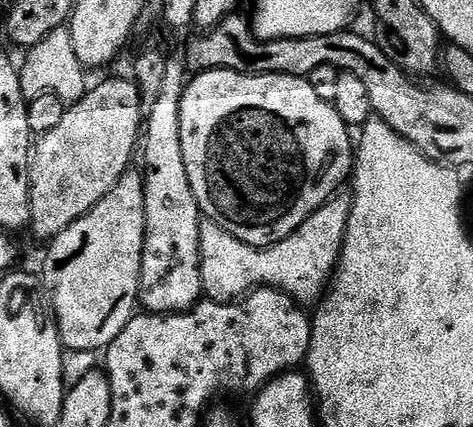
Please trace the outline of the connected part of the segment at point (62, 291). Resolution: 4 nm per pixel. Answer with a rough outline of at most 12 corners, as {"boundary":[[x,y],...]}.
{"boundary":[[129,170],[47,245],[65,349],[137,315],[144,174]]}

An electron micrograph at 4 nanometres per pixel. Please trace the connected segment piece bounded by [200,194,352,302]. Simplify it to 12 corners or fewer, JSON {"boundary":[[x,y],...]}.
{"boundary":[[337,194],[266,248],[201,223],[203,295],[261,286],[319,301],[340,263],[351,199]]}

